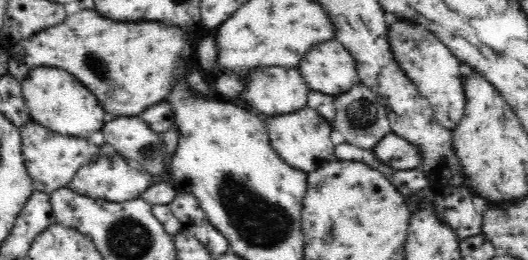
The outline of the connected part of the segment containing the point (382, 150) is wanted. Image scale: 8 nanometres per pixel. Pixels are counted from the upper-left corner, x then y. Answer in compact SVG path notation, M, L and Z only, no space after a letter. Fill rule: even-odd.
M395 133L384 136L372 150L378 161L393 170L419 169L422 164L422 154L418 147Z

